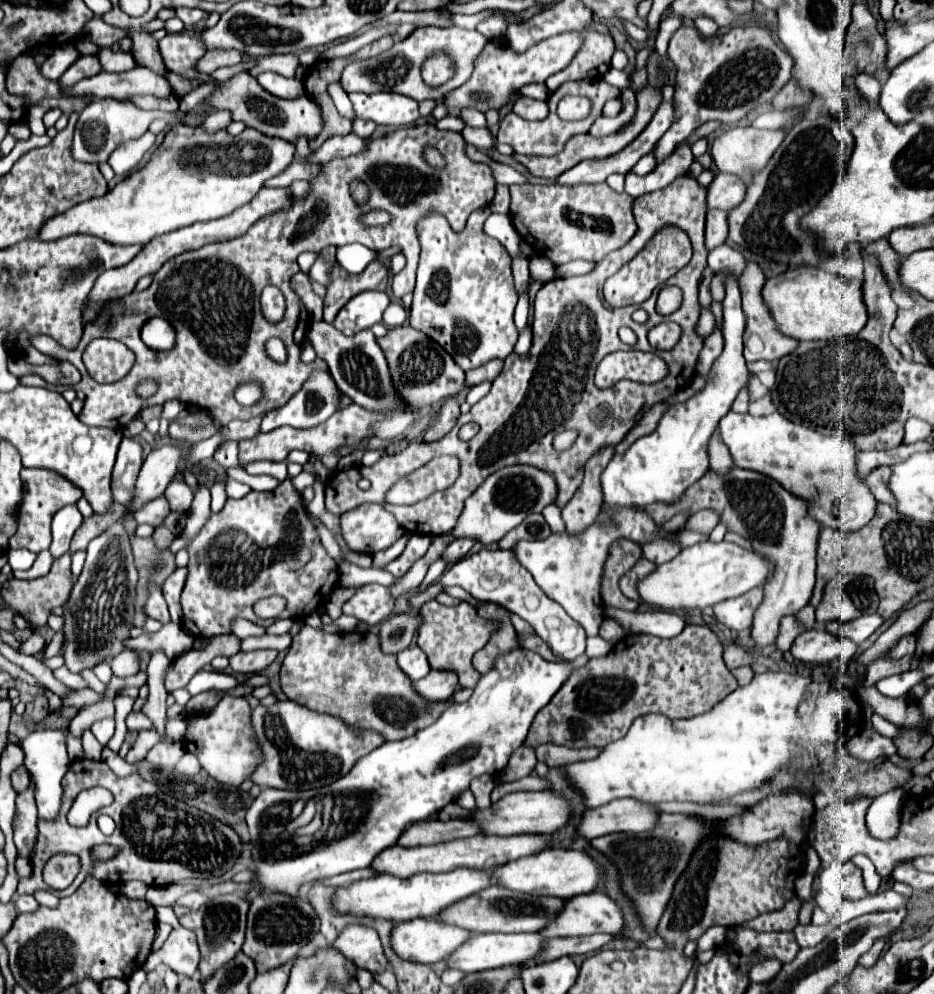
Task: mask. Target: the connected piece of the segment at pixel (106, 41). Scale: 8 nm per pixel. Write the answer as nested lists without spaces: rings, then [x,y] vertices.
[[[95,17],[93,21],[89,21],[89,25],[85,25],[83,33],[85,33],[85,37],[89,37],[91,43],[95,43],[99,47],[111,47],[113,43],[117,43],[119,39],[123,39],[127,35],[126,30],[105,25],[105,21],[101,21],[101,17]]]

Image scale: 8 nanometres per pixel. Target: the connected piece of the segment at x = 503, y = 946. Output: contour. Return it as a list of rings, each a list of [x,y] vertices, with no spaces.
[[[481,933],[473,935],[457,953],[451,953],[449,959],[445,959],[445,965],[449,969],[459,969],[465,973],[473,971],[485,971],[485,969],[495,969],[511,963],[525,963],[533,959],[543,947],[543,937],[539,933]]]

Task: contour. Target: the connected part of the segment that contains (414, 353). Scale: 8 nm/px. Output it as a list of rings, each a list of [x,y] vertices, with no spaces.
[[[411,325],[393,327],[385,337],[377,337],[385,359],[389,361],[389,373],[393,373],[393,385],[401,389],[401,397],[413,405],[413,409],[425,409],[433,403],[445,401],[445,397],[463,391],[465,387],[465,371],[453,363],[445,349],[439,349],[435,341],[431,341],[425,333],[413,329]]]

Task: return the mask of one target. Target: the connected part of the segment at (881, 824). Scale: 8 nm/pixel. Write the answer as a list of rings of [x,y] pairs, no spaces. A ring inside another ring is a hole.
[[[893,789],[873,801],[867,813],[867,827],[873,837],[891,839],[897,833],[903,795],[905,795],[903,789]]]

